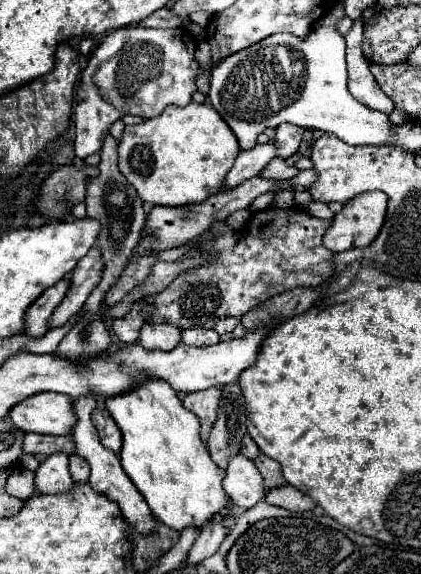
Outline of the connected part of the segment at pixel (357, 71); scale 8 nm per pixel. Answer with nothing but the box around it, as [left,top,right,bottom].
[345,18,393,114]

